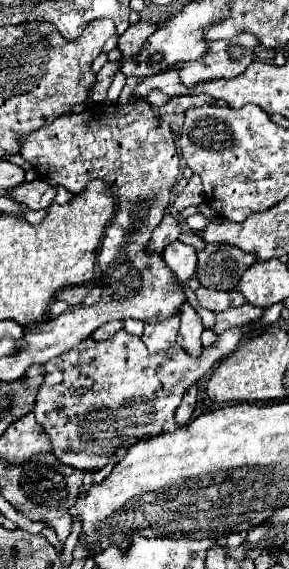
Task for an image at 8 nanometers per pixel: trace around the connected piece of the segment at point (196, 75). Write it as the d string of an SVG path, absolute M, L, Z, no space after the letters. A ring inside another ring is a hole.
M239 34L229 40L217 40L211 42L209 52L205 56L193 62L181 62L175 68L179 70L179 78L185 86L193 86L223 76L233 78L255 60L253 48L257 44L259 40L253 34Z

